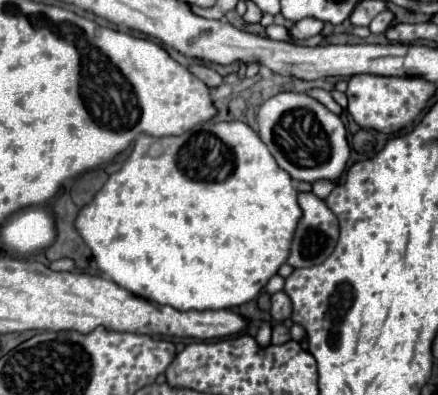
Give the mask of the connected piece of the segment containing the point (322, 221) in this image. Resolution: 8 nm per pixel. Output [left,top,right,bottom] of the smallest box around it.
[286,193,338,267]

